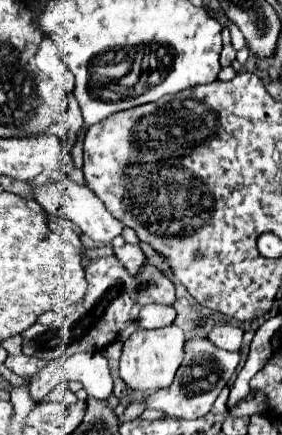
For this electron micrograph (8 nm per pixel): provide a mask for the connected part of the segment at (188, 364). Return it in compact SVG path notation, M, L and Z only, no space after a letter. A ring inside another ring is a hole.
M189 339L185 343L185 359L175 375L175 381L169 387L159 389L153 395L145 397L145 407L157 409L169 417L181 417L181 419L197 419L209 413L221 389L235 375L239 359L241 359L239 351L231 353L231 351L215 349L207 339Z

